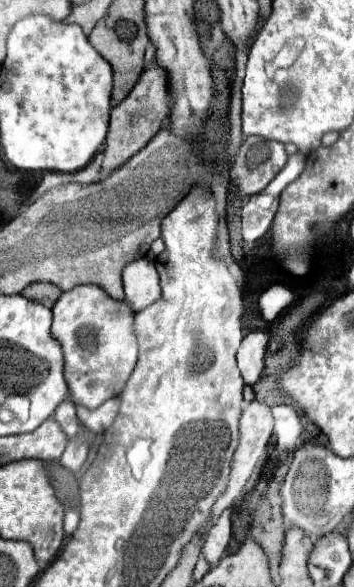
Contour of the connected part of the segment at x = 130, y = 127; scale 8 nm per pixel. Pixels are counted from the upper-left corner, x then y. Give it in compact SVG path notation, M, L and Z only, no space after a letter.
M147 67L143 75L139 77L137 85L133 91L117 105L111 109L111 121L109 121L109 133L105 141L105 161L103 161L103 175L109 175L115 171L125 159L135 155L141 147L147 145L147 141L161 129L161 123L167 119L171 107L171 99L167 93L167 83L165 83L165 73L161 73L161 67Z

